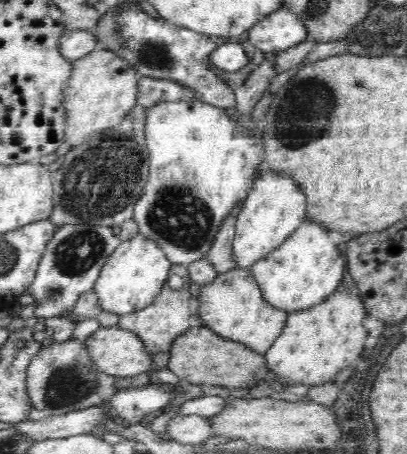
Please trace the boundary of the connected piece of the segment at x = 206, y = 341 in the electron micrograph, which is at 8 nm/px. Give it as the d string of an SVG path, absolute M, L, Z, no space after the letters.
M204 324L194 325L189 331L178 336L178 339L174 339L170 353L166 368L186 383L240 389L258 384L262 378L273 372L264 353L250 348L240 340L222 337Z

